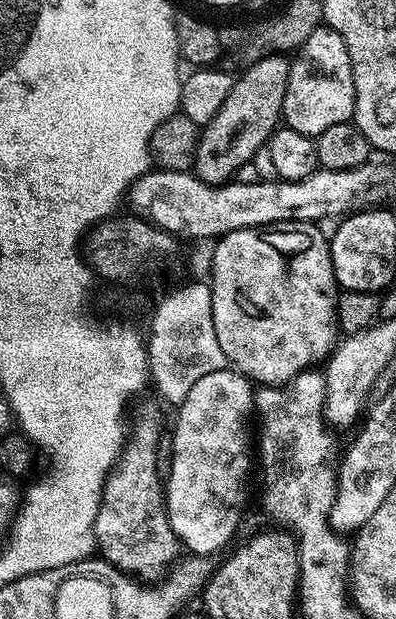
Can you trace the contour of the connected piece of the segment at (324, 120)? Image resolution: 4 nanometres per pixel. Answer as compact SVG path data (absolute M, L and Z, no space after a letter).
M327 26L316 28L295 53L290 64L290 78L284 99L283 123L313 138L330 126L347 124L356 111L356 91L352 77L350 54L346 54L346 42Z

